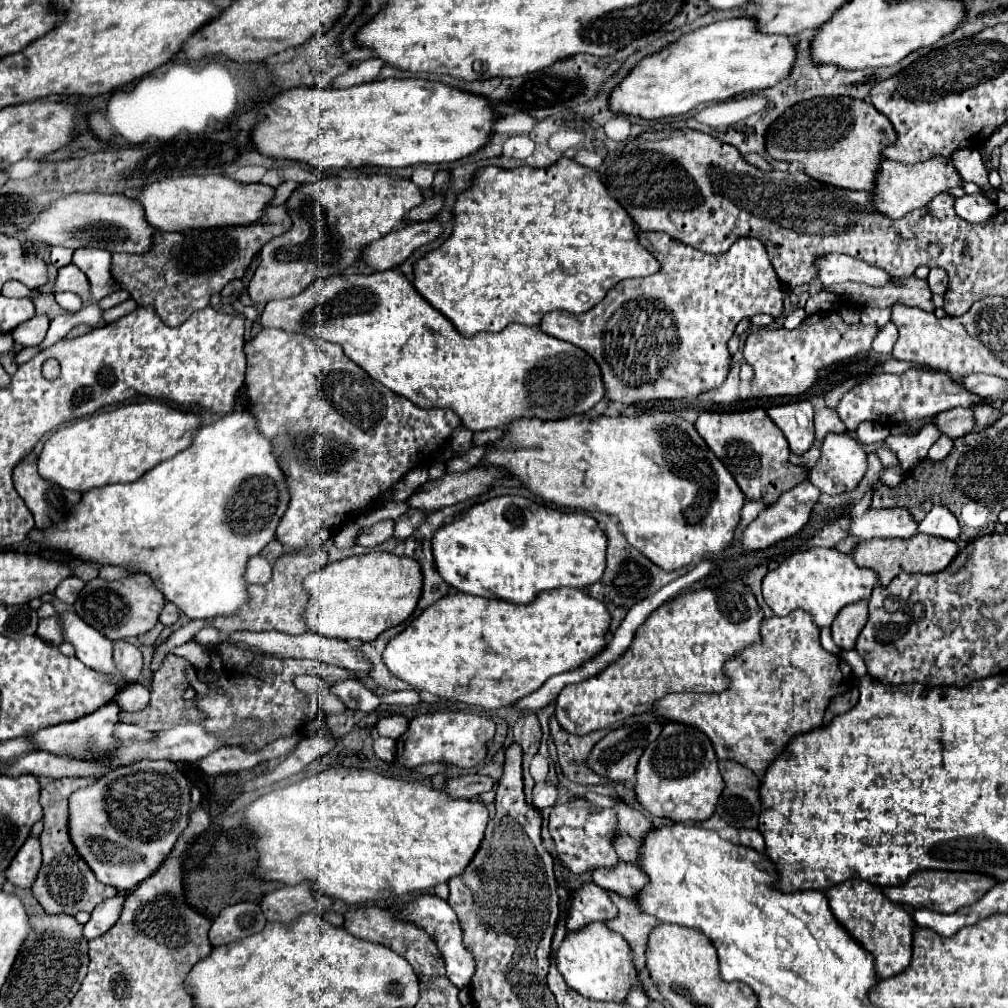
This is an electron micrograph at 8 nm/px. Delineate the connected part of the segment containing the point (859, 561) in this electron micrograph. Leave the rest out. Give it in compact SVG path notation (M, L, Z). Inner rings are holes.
M918 533L908 540L875 538L869 541L860 541L856 545L856 549L852 551L852 559L858 567L874 569L878 573L880 585L888 585L902 571L908 571L908 573L936 573L938 569L946 569L948 563L952 561L952 555L956 555L956 553L958 553L958 545L954 541Z

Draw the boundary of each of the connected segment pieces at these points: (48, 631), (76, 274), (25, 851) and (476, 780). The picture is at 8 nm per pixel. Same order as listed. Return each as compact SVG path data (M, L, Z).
M48 617L48 619L42 619L40 625L38 625L38 635L48 641L48 643L54 643L54 645L60 645L62 639L60 639L60 627L58 627L58 619L56 617Z
M66 265L58 269L58 277L54 283L54 293L60 291L72 291L76 295L80 295L84 301L88 301L88 279L84 277L84 273L80 269L76 269L76 265Z
M30 835L18 855L12 861L12 867L4 873L8 881L12 881L18 887L32 887L38 871L42 865L42 845L38 835Z
M478 773L446 779L446 793L450 797L460 797L460 799L476 799L480 793L492 791L494 787L496 787L496 779Z

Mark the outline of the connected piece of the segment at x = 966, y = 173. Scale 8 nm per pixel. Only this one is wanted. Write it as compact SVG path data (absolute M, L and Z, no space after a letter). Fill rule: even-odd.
M960 149L960 153L952 155L952 163L964 181L974 181L978 187L990 189L988 171L978 149Z

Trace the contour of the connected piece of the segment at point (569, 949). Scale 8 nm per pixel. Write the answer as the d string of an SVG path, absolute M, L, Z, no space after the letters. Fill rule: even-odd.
M594 921L578 931L568 931L558 951L554 953L554 959L558 971L564 975L564 981L580 995L596 1001L624 1003L628 987L638 975L628 943L600 921Z

